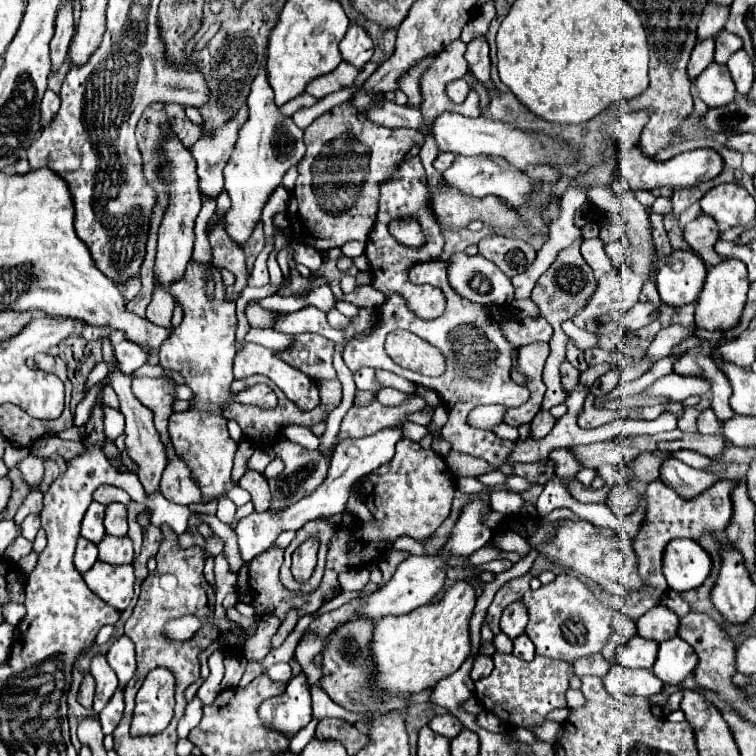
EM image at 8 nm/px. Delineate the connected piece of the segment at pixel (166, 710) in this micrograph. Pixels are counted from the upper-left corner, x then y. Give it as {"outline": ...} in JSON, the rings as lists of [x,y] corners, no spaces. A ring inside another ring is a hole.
{"outline":[[[156,667],[150,673],[150,705],[148,711],[140,711],[138,729],[132,735],[152,735],[168,727],[174,711],[174,673],[166,667]]]}

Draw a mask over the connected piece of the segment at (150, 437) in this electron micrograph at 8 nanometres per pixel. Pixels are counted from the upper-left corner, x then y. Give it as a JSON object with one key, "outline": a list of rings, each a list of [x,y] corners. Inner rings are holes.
{"outline":[[[108,339],[102,341],[102,349],[104,349],[104,361],[106,365],[110,365],[110,385],[112,389],[116,391],[116,395],[120,397],[120,411],[126,419],[126,449],[128,449],[128,457],[138,465],[138,479],[140,483],[144,485],[144,491],[148,495],[156,493],[158,491],[158,485],[160,485],[160,477],[162,477],[162,471],[164,471],[164,445],[160,443],[160,437],[158,437],[158,431],[154,427],[154,421],[152,421],[152,411],[148,411],[148,407],[144,407],[134,395],[132,395],[132,389],[130,389],[130,377],[128,375],[120,375],[116,371],[116,367],[112,367],[112,345]]]}

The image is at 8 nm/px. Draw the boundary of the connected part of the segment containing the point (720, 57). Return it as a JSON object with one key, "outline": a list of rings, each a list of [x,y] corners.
{"outline":[[[720,31],[720,35],[716,35],[716,53],[714,53],[714,61],[716,63],[726,63],[730,59],[732,53],[740,51],[742,49],[742,43],[740,43],[740,37],[728,33],[728,31]]]}

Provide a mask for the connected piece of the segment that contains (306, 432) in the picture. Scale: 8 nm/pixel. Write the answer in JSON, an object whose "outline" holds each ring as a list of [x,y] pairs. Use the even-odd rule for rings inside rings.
{"outline":[[[290,425],[289,427],[283,429],[282,435],[284,438],[302,445],[309,450],[315,449],[315,435],[308,427]]]}

